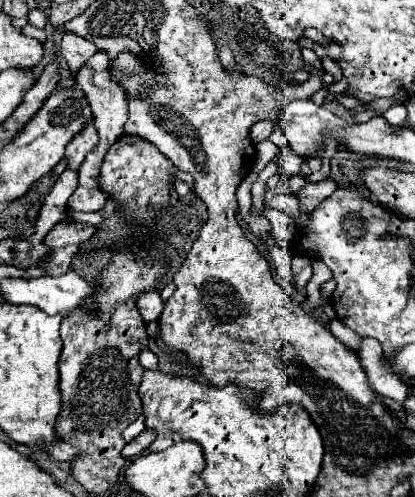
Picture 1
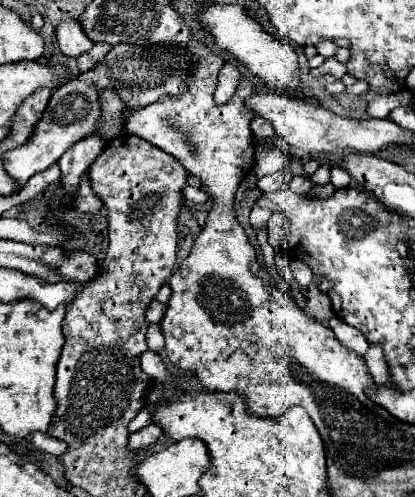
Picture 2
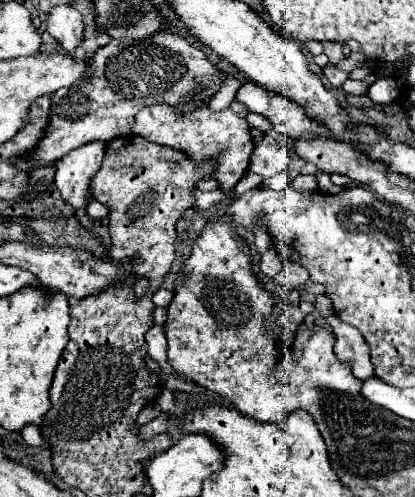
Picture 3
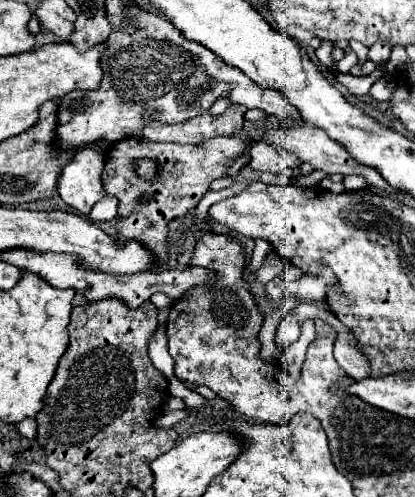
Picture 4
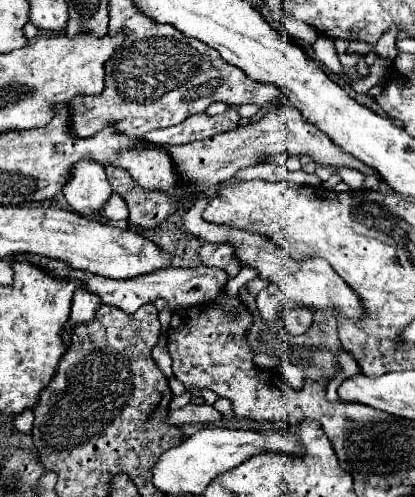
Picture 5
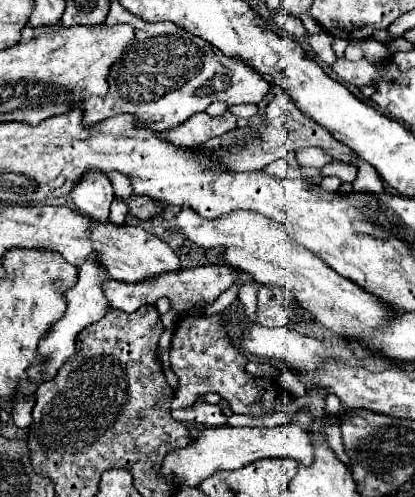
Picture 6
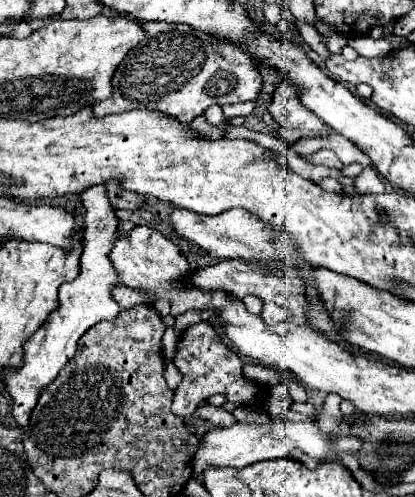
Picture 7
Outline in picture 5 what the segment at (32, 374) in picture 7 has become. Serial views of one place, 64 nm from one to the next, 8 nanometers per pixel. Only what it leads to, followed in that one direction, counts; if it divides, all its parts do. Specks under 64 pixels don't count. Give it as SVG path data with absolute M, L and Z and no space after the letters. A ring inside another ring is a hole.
M82 158L70 170L70 180L62 188L66 202L82 216L92 216L100 212L112 188L106 180L104 166L96 164L92 158ZM80 286L80 288L76 290L76 294L74 294L74 300L72 300L72 312L70 312L70 320L68 320L68 324L66 324L64 336L68 334L68 330L70 330L74 324L92 320L92 316L94 316L94 312L96 312L98 306L100 306L100 298L88 294L88 290ZM22 412L20 416L14 418L14 426L24 432L24 434L30 434L32 432L32 422L34 422L34 414L32 412Z

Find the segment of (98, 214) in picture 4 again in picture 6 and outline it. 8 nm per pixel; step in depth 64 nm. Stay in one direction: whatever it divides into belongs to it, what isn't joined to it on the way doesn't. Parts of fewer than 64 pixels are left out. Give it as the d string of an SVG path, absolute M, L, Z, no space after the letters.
M114 196L112 206L110 206L110 222L114 222L114 224L124 222L122 218L126 218L126 214L128 214L128 212L130 212L128 204L126 204L120 196Z

